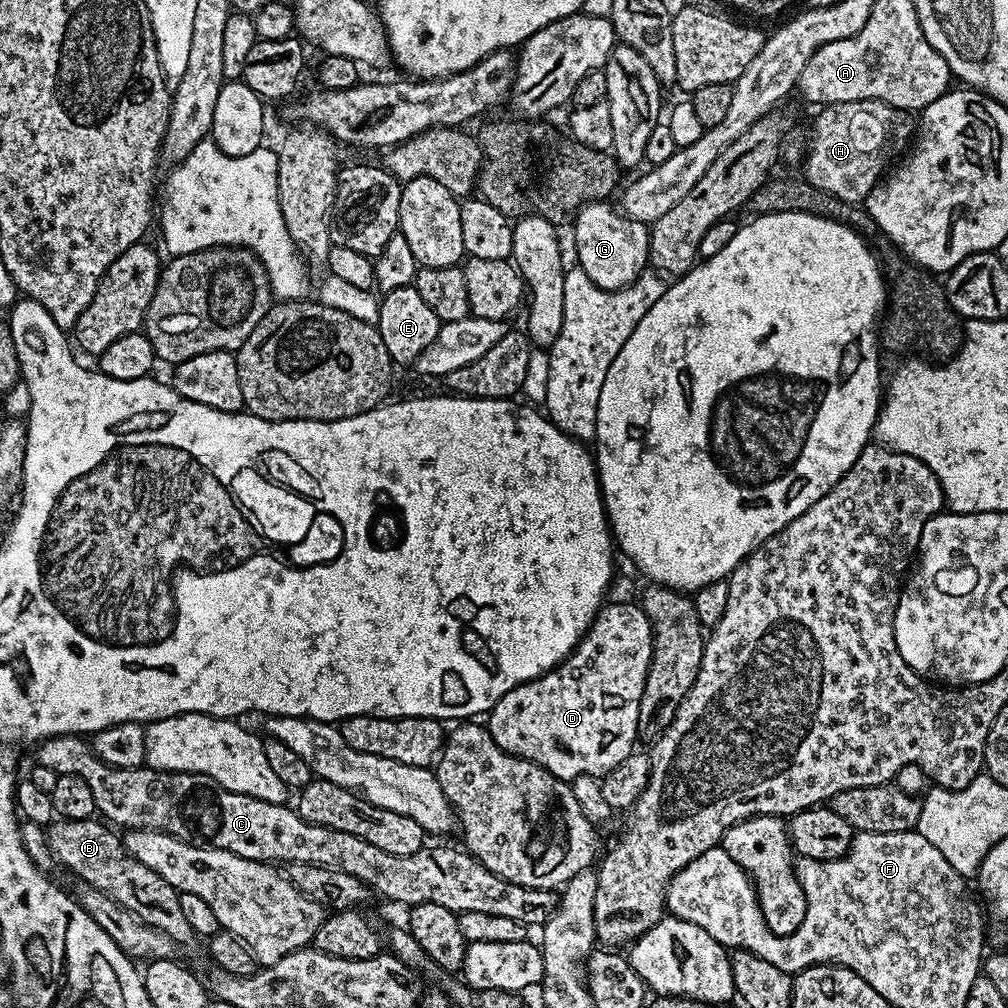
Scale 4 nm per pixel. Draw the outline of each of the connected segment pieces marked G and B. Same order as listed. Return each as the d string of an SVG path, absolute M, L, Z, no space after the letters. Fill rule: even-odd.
M611 203L588 204L576 215L576 244L580 247L578 267L590 276L594 286L606 291L618 291L638 278L640 272L649 267L649 225L629 220L619 211L612 212Z
M55 819L47 825L46 835L48 845L55 861L65 864L78 879L89 888L102 890L118 906L130 910L142 922L162 930L162 934L170 934L178 946L184 946L194 940L190 922L182 914L180 893L162 874L154 874L150 866L142 866L138 858L131 856L124 849L123 839L111 832L113 829L99 819L91 820L62 820Z

